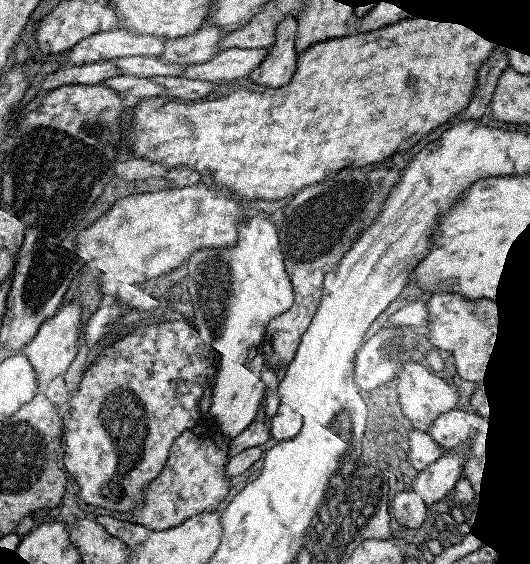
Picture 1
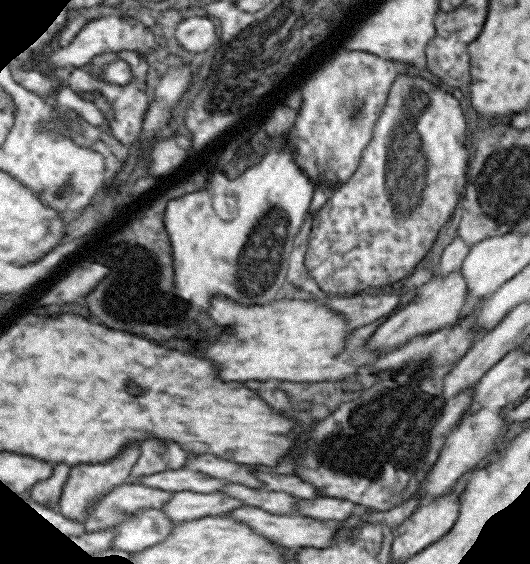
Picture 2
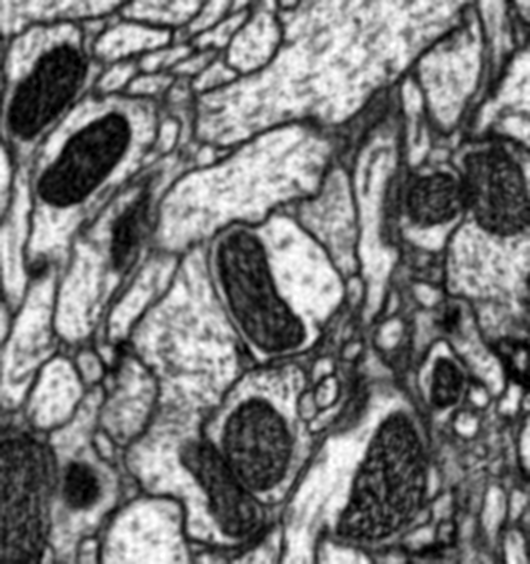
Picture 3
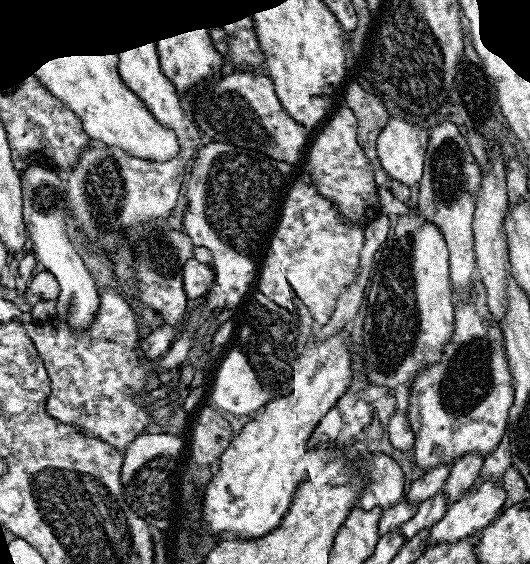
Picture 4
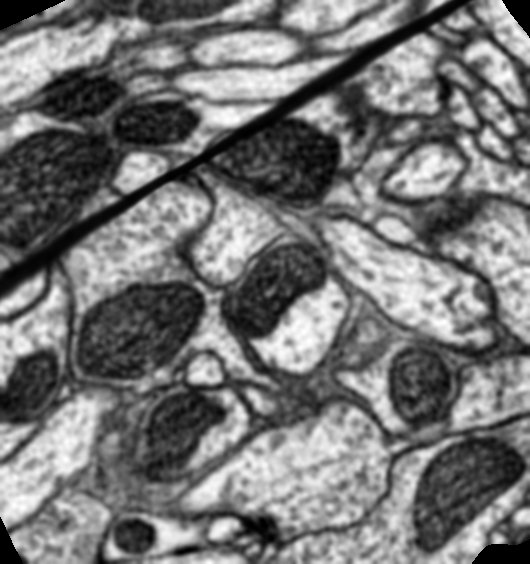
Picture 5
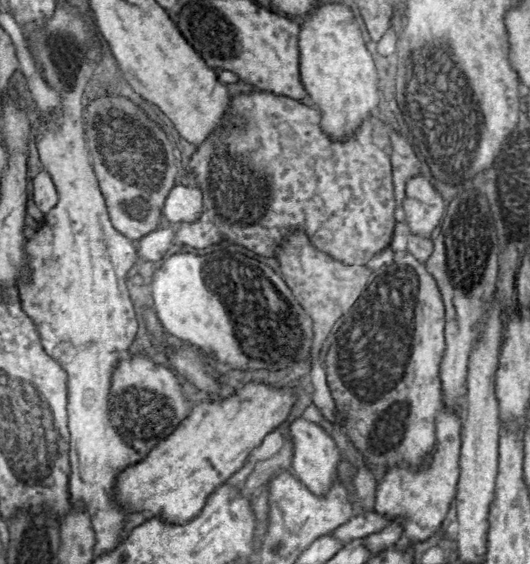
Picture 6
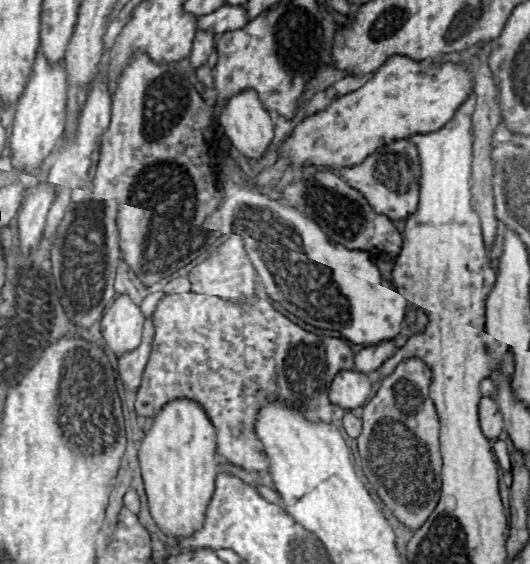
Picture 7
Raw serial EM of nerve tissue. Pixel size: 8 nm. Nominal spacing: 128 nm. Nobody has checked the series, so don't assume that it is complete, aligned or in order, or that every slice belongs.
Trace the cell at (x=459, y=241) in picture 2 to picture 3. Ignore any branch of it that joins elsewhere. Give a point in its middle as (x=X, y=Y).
(x=89, y=364)

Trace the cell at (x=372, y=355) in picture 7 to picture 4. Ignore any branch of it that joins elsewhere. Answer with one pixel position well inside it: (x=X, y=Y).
(x=154, y=345)

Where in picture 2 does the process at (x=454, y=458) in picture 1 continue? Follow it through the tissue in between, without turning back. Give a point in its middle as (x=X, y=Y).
(x=116, y=32)

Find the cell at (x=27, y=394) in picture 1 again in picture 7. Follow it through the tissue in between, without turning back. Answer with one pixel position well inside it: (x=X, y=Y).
(x=122, y=326)

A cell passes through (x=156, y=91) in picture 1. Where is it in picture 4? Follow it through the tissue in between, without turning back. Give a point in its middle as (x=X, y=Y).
(x=430, y=483)

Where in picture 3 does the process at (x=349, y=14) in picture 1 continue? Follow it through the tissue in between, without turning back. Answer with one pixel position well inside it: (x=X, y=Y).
(x=251, y=48)

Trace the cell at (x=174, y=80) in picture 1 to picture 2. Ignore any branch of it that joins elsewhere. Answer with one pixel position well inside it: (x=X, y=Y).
(x=234, y=471)

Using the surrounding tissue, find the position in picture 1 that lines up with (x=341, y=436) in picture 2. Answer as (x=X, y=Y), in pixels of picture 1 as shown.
(x=116, y=146)

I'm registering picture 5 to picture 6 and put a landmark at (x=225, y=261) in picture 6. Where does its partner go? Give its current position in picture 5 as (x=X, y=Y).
(x=243, y=318)

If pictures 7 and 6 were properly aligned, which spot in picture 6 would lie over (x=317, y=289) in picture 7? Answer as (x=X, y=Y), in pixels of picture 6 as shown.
(x=235, y=289)

